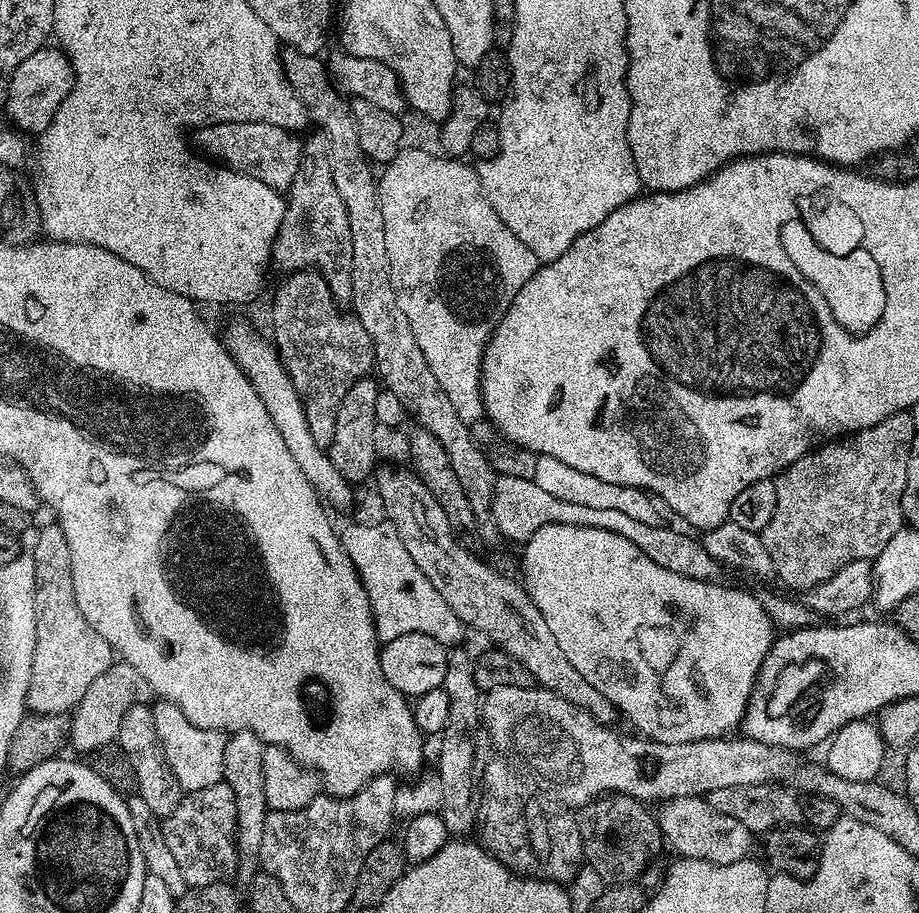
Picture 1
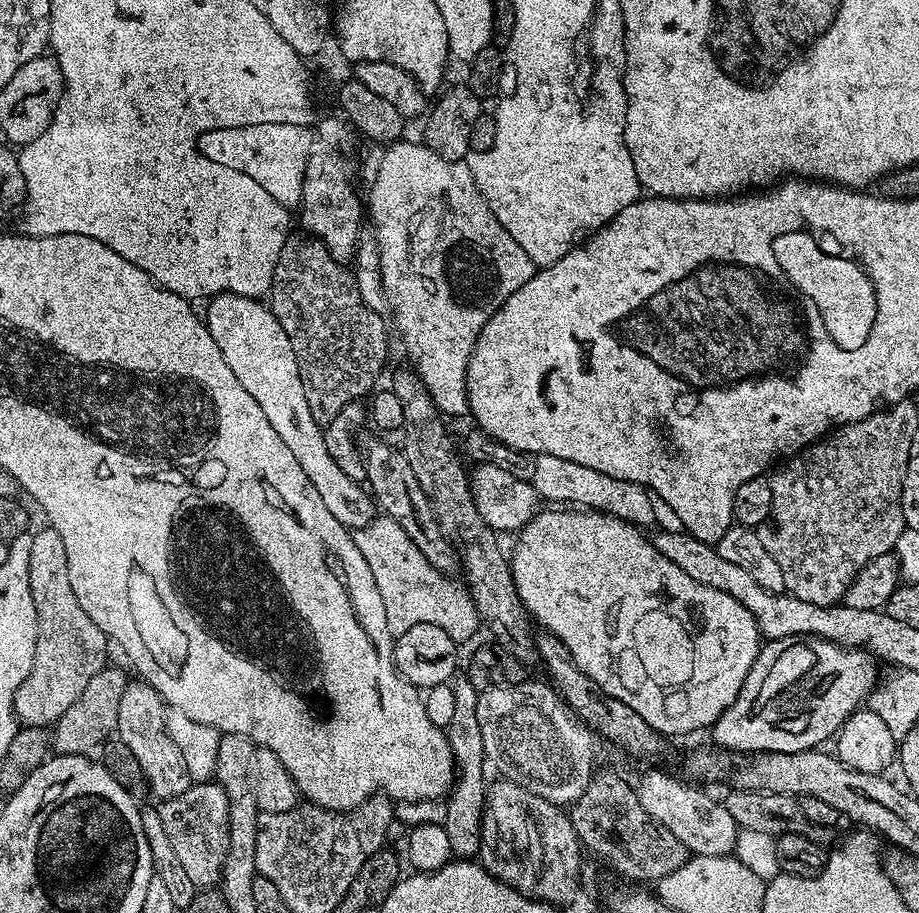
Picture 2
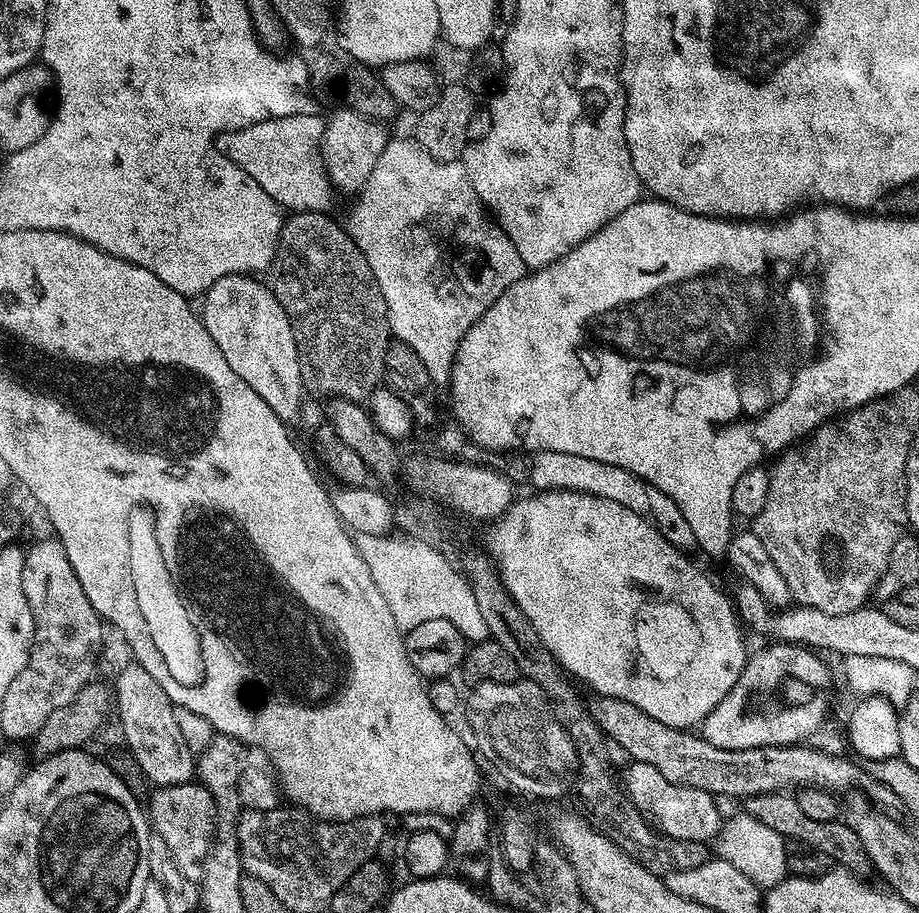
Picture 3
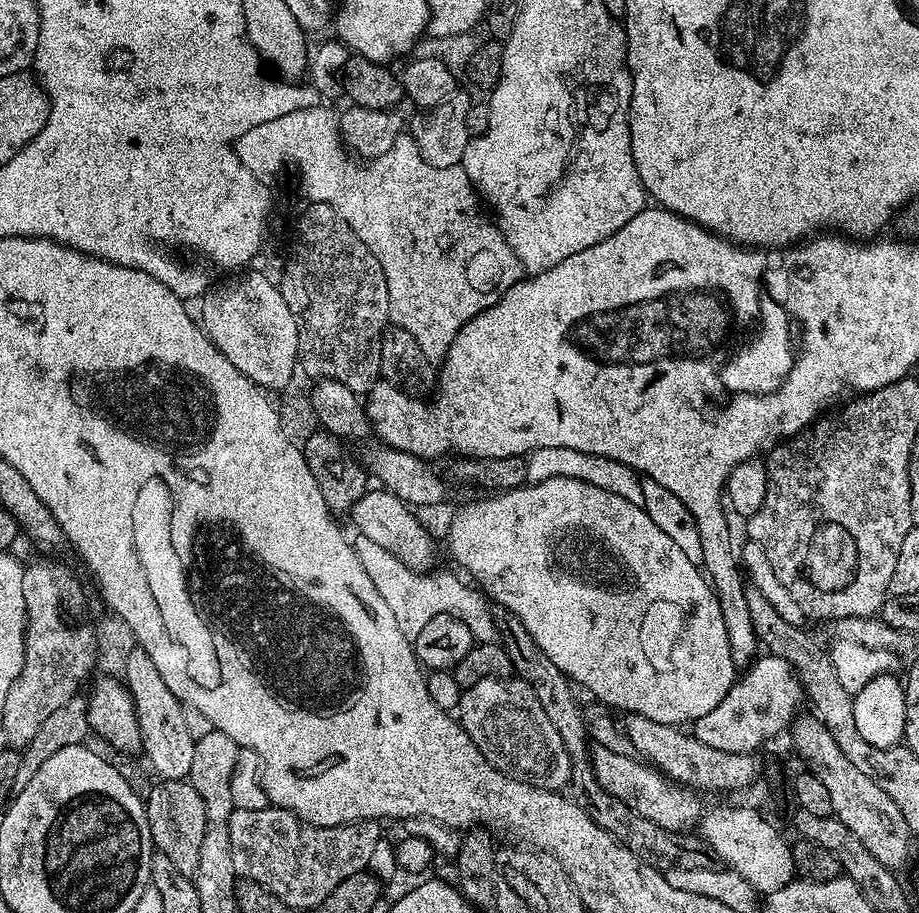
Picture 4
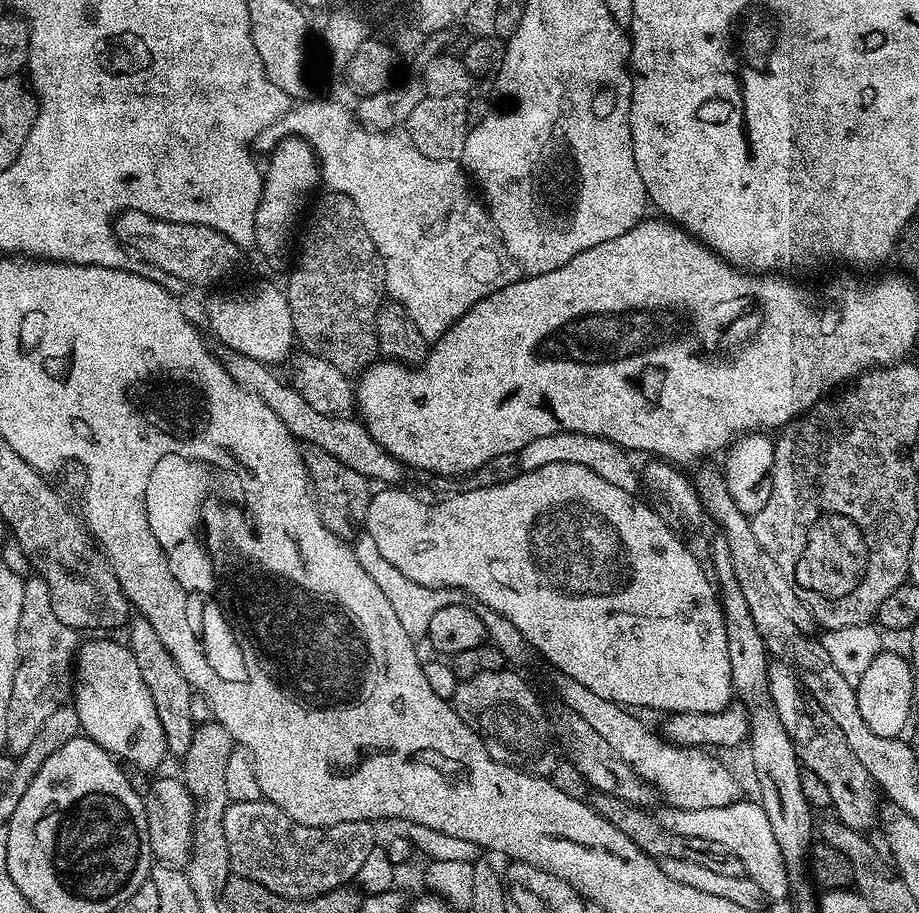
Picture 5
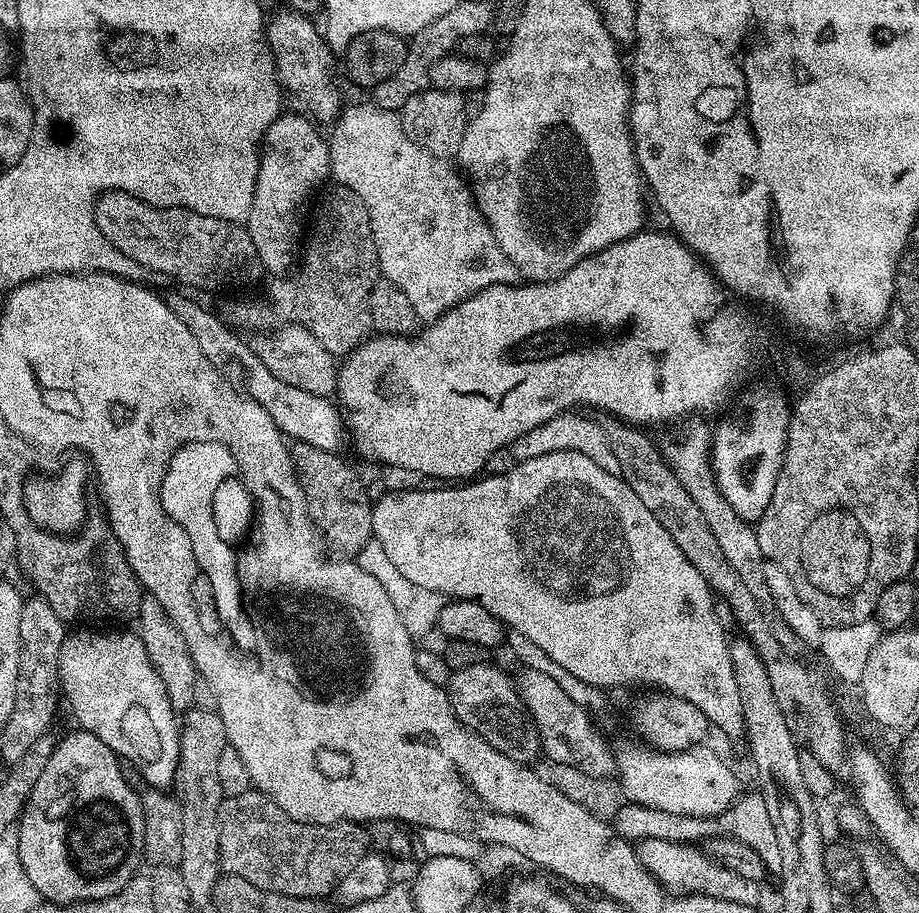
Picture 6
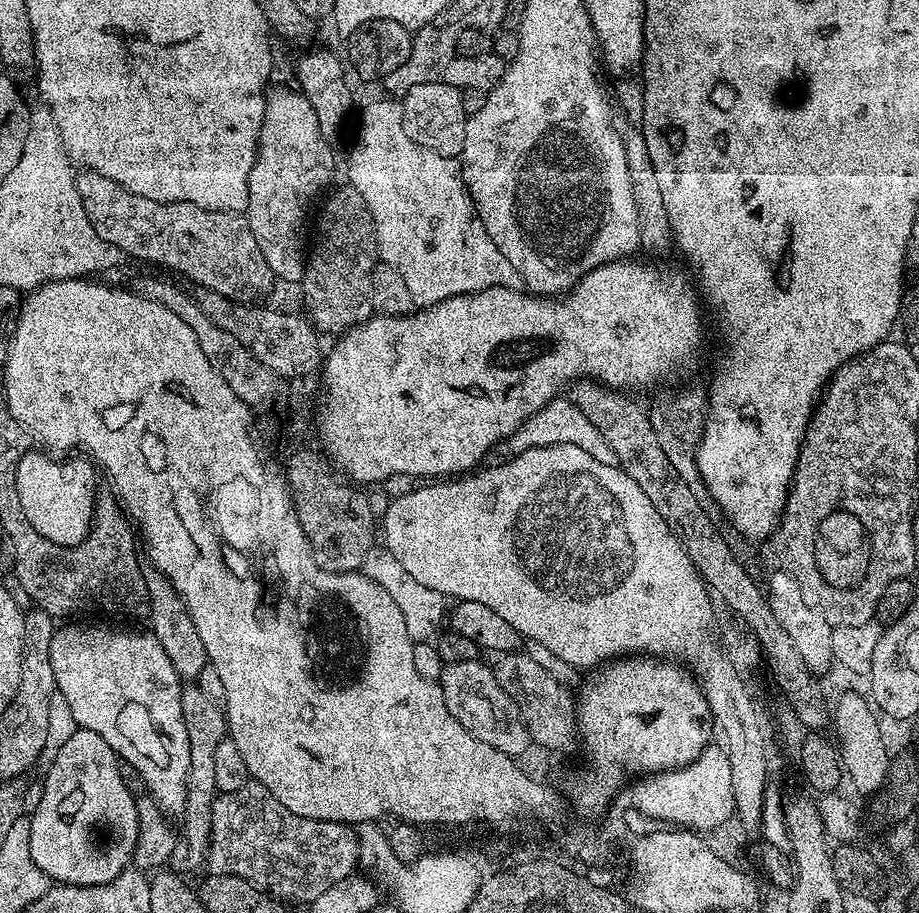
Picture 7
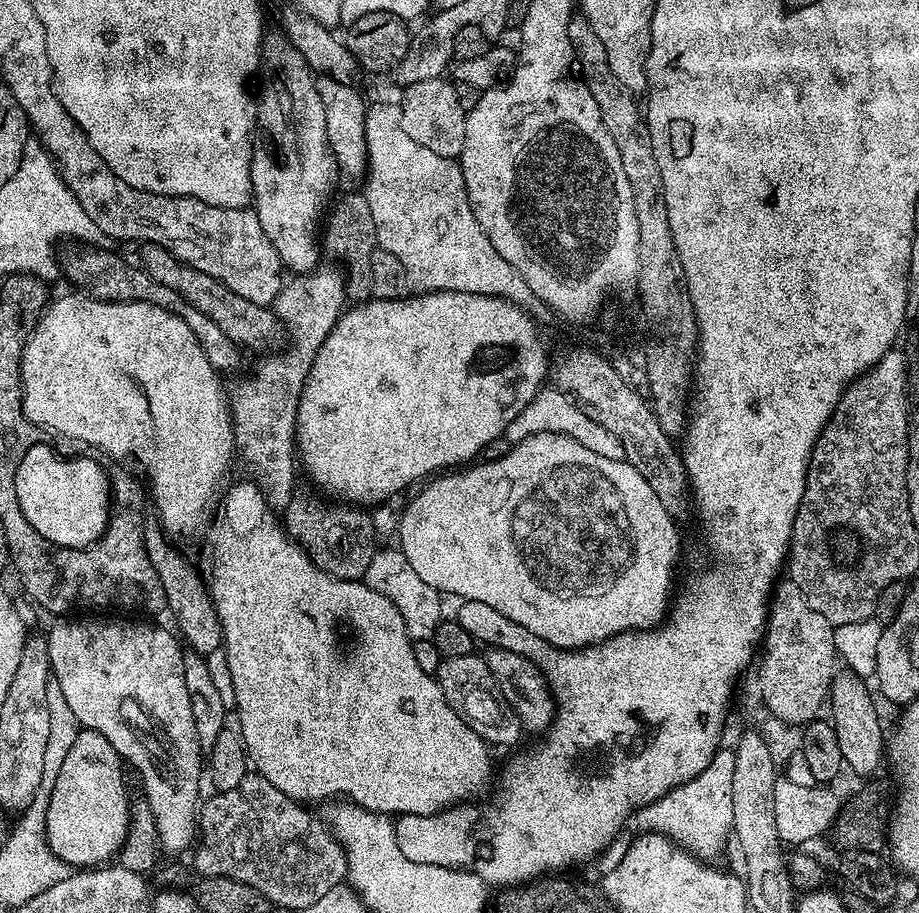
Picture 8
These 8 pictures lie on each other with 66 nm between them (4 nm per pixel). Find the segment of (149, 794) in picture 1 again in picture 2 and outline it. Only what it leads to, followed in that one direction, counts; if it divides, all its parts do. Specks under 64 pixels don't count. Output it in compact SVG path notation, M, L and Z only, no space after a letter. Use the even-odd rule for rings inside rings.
M129 681L119 699L115 731L136 762L151 792L161 801L184 793L192 783L182 762L182 754L174 746L165 728L165 711L164 701L147 681Z

